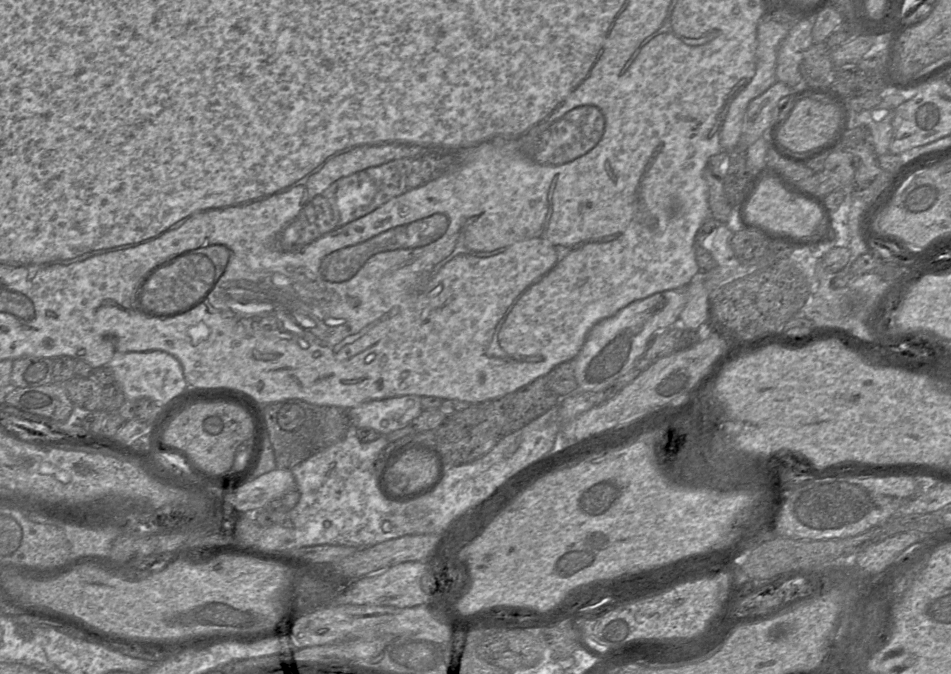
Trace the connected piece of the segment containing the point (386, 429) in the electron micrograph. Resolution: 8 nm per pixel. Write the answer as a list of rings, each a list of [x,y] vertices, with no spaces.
[[[419,396],[373,400],[346,410],[354,427],[369,427],[382,435],[404,427],[422,411]]]

